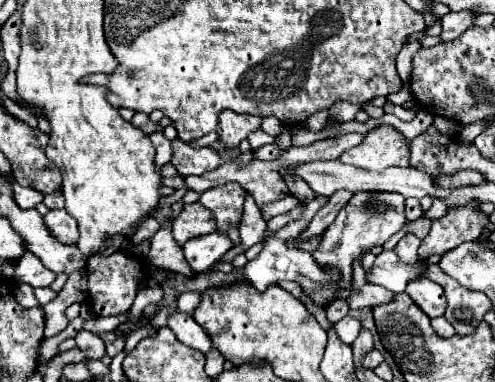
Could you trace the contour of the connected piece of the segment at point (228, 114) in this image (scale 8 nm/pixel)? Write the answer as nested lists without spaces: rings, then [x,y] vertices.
[[[223,111],[219,113],[219,125],[217,125],[217,135],[223,147],[235,149],[243,139],[249,137],[255,129],[261,127],[261,117],[255,115],[241,115],[235,111]]]

